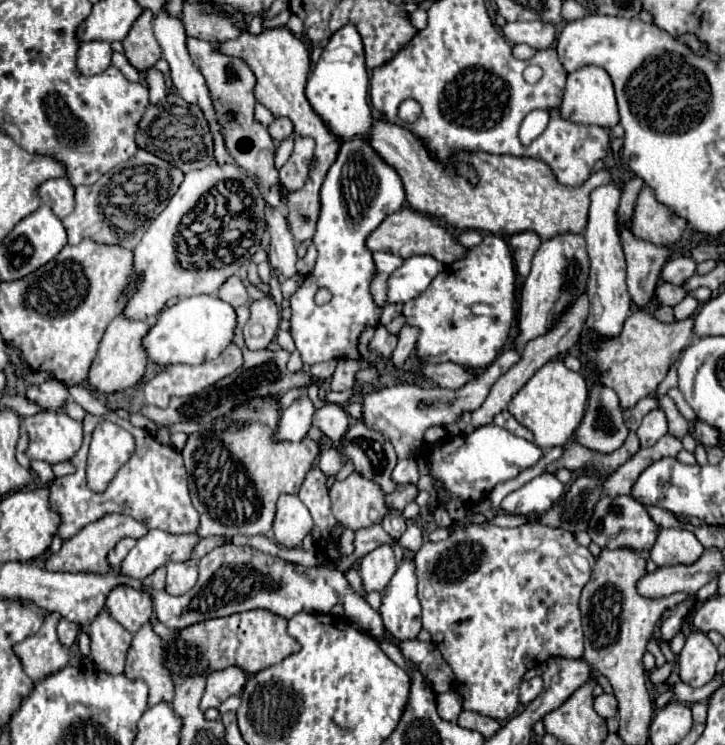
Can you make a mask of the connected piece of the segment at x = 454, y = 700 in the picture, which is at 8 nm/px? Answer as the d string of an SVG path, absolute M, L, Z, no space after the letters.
M448 690L448 692L440 694L436 704L438 704L438 714L450 722L454 722L458 718L458 714L462 712L462 696L456 690Z

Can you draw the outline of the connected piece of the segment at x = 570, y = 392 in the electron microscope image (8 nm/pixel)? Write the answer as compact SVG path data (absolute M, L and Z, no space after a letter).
M550 360L542 370L538 370L510 400L508 412L534 434L534 442L540 448L564 446L564 442L574 434L582 414L586 410L588 388L580 374L568 370L562 360Z

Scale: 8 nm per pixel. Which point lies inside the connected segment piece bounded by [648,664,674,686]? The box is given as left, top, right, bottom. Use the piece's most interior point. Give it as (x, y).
(659, 675)

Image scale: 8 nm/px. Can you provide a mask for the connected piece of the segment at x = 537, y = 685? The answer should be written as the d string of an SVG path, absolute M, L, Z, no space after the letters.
M534 676L532 680L522 682L522 686L520 686L520 702L522 704L532 702L540 692L542 692L542 678L540 676Z

